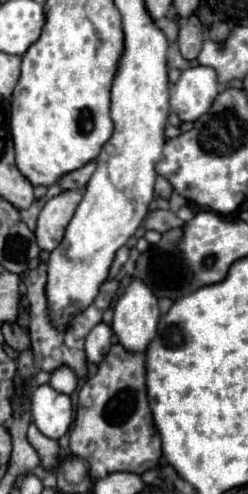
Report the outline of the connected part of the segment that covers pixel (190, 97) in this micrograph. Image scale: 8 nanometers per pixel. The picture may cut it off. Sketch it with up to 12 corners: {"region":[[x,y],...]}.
{"region":[[209,66],[181,72],[169,106],[183,122],[203,116],[217,96]]}

